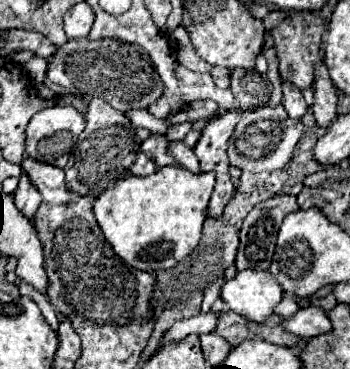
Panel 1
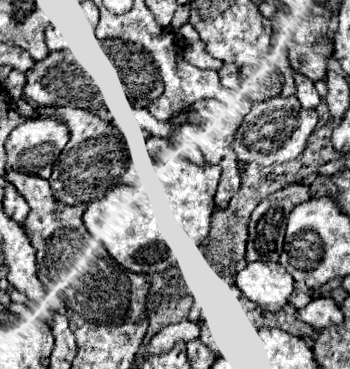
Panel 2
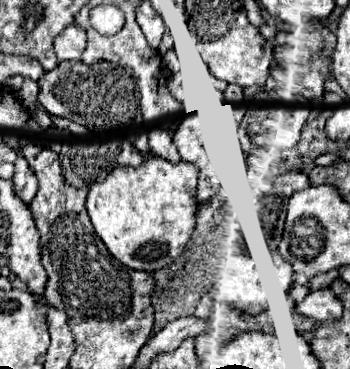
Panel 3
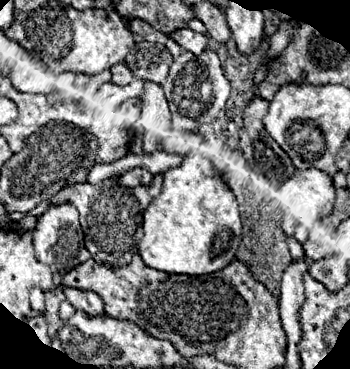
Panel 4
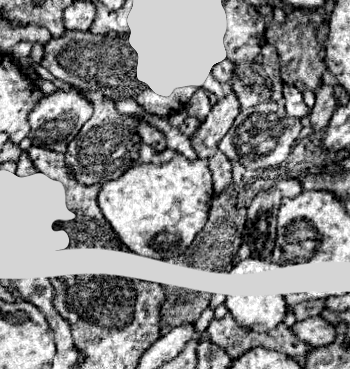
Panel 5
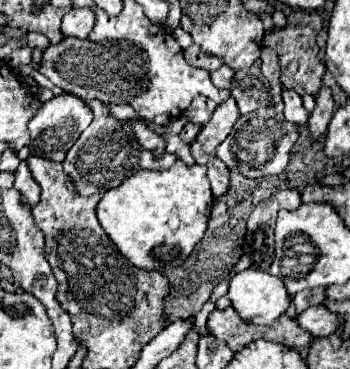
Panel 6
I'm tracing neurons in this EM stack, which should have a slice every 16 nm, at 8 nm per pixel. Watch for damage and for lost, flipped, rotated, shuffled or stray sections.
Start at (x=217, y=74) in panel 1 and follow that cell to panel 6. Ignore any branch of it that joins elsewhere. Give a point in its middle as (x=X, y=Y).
(x=222, y=78)

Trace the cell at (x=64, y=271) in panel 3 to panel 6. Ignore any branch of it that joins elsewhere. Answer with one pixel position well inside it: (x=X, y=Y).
(x=116, y=309)

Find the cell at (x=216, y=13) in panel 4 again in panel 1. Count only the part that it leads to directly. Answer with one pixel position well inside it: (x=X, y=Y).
(x=325, y=109)

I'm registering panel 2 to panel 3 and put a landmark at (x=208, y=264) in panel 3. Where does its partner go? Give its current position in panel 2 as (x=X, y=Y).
(x=224, y=259)

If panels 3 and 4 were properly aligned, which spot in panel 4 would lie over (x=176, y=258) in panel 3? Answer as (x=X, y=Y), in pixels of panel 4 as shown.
(x=242, y=232)

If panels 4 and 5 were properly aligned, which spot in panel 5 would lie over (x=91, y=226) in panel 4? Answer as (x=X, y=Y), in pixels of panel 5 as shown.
(x=88, y=136)

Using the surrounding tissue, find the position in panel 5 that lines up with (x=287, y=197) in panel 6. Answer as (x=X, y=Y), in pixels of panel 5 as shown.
(x=288, y=185)

